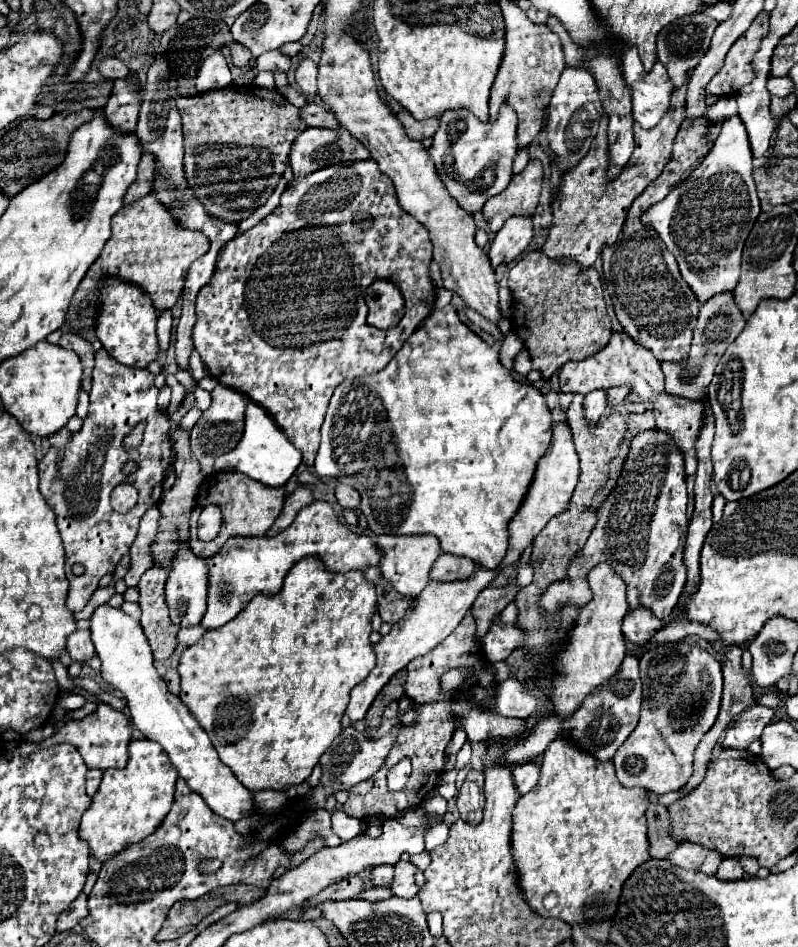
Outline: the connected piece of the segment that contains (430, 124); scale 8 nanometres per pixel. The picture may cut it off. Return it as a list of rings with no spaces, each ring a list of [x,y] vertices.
[[[400,109],[398,119],[400,119],[400,123],[404,125],[406,133],[408,133],[412,139],[418,139],[418,141],[422,141],[422,139],[426,139],[426,137],[432,137],[432,135],[438,131],[438,127],[440,127],[440,119],[438,119],[438,117],[430,117],[430,119],[418,121],[418,119],[414,119],[406,109]]]

